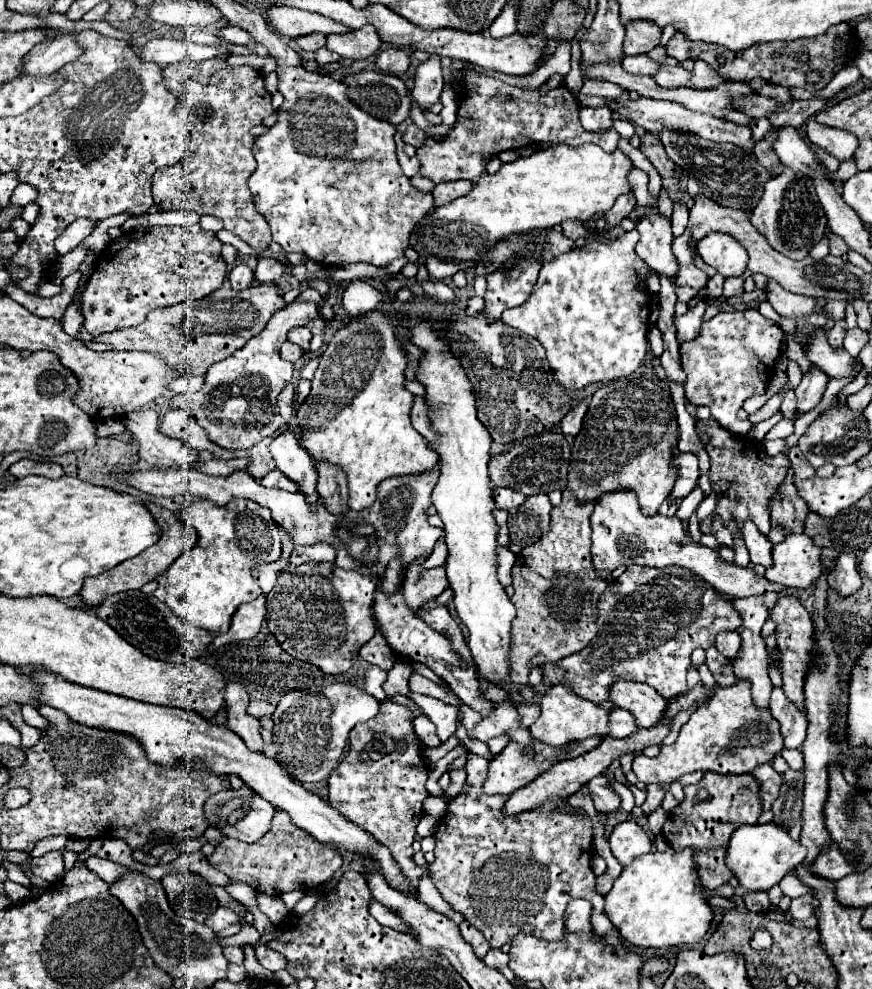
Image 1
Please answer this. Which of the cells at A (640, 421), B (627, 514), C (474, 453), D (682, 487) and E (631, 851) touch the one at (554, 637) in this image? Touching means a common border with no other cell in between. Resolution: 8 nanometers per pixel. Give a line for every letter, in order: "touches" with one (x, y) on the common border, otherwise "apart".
A: touches (576, 500)
B: touches (590, 548)
C: touches (510, 635)
D: apart
E: apart

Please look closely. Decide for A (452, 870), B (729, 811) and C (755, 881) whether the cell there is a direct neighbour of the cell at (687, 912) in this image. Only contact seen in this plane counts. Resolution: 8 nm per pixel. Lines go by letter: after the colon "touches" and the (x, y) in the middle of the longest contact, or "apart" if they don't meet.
A: touches (611, 921)
B: touches (687, 847)
C: apart

